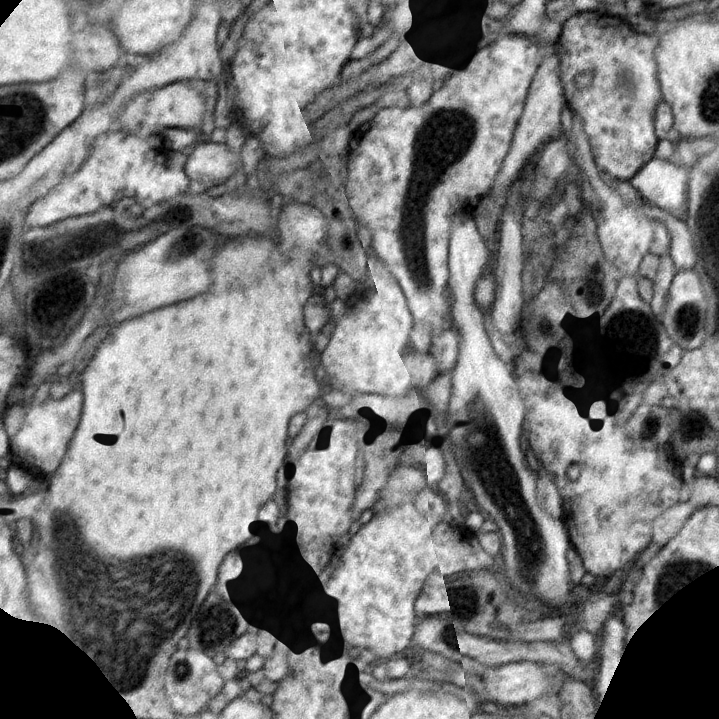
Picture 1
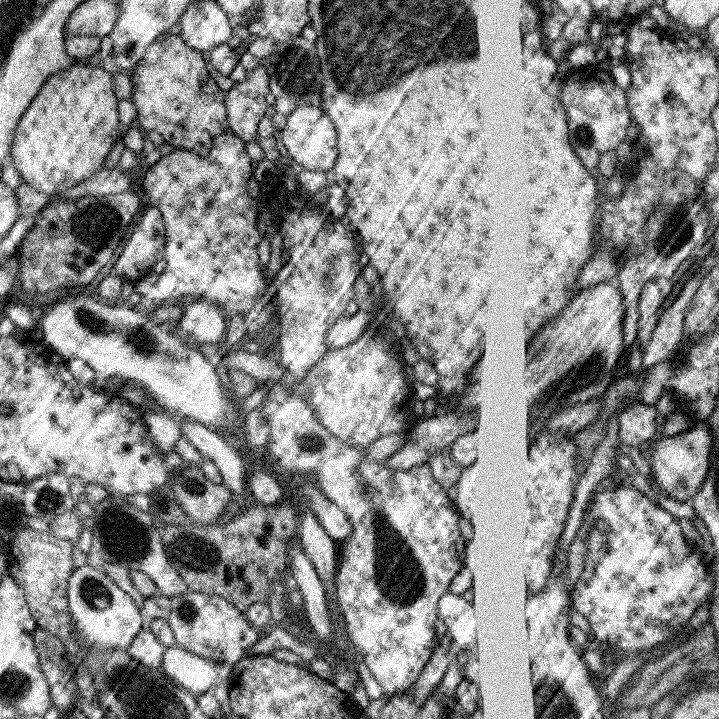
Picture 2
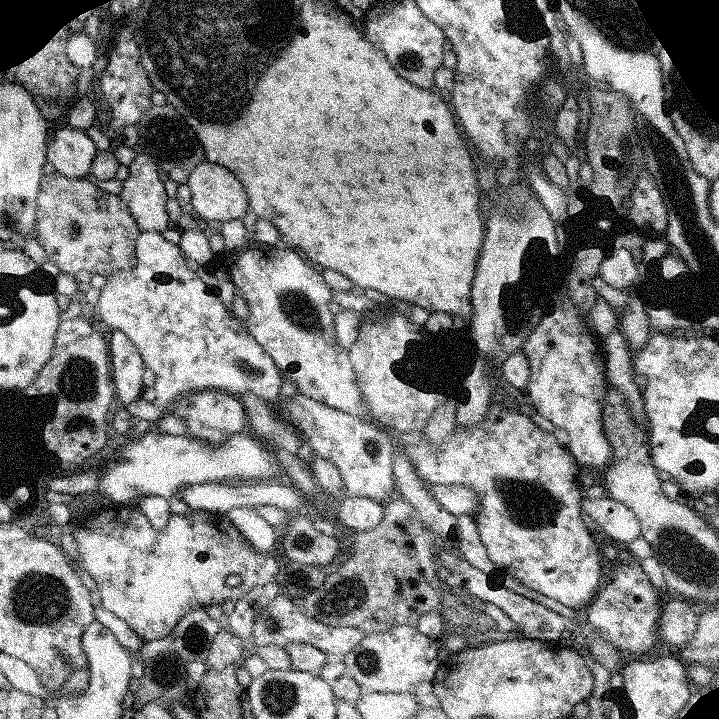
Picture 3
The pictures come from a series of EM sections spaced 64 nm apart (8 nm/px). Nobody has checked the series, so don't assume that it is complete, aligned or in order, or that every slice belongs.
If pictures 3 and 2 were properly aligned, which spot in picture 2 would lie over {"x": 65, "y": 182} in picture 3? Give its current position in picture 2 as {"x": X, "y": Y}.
{"x": 182, "y": 51}

